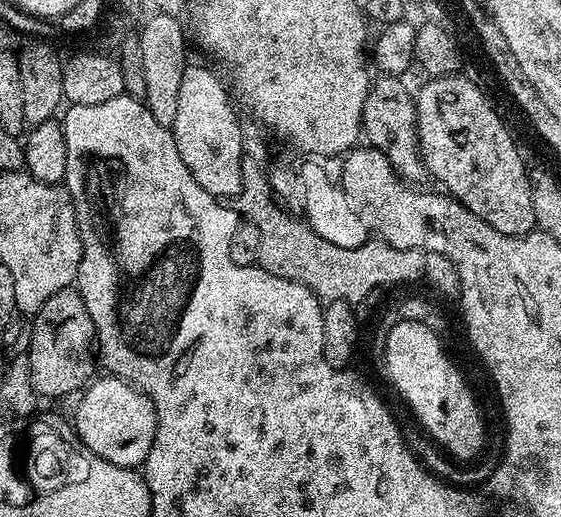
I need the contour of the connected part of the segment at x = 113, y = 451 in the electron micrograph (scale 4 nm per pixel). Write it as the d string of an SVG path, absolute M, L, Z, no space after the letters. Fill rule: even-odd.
M121 377L106 378L110 379L95 378L81 392L78 408L74 411L76 437L85 447L92 449L96 457L104 457L104 461L112 465L141 468L156 437L158 418L154 402L133 383L127 383Z

